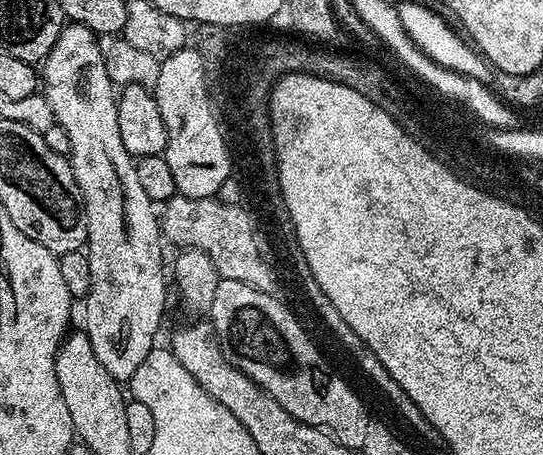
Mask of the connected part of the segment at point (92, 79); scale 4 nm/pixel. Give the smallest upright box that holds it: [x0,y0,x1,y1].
[41,22,169,381]

